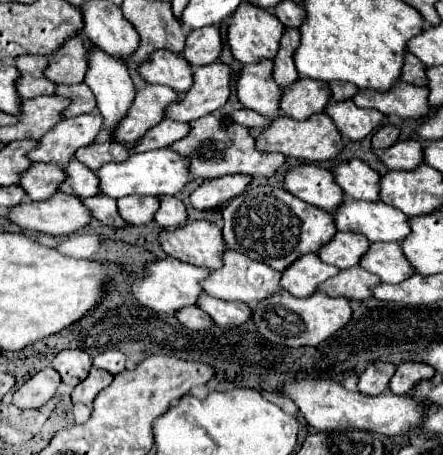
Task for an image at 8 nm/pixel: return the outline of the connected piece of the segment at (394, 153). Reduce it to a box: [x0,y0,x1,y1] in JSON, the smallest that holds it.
[376,138,422,170]

